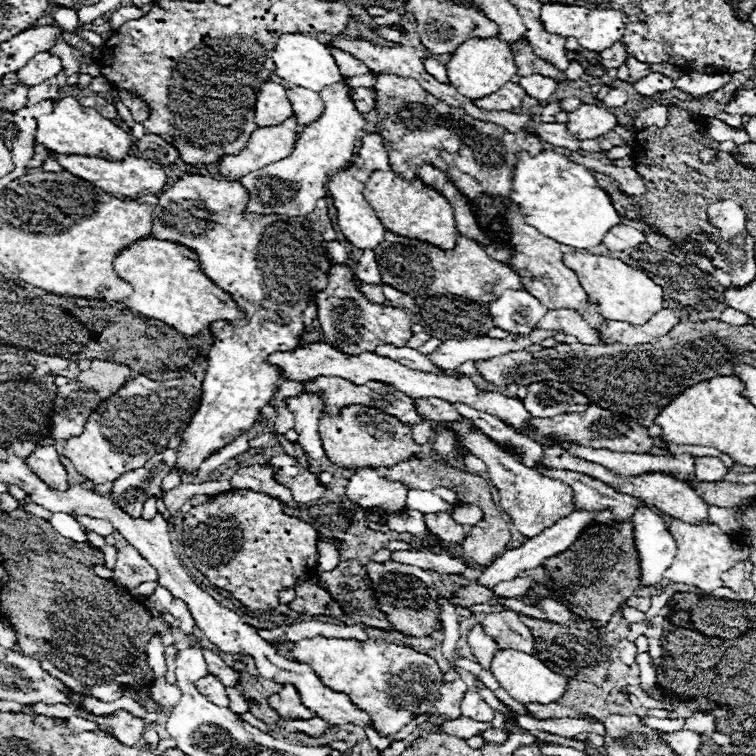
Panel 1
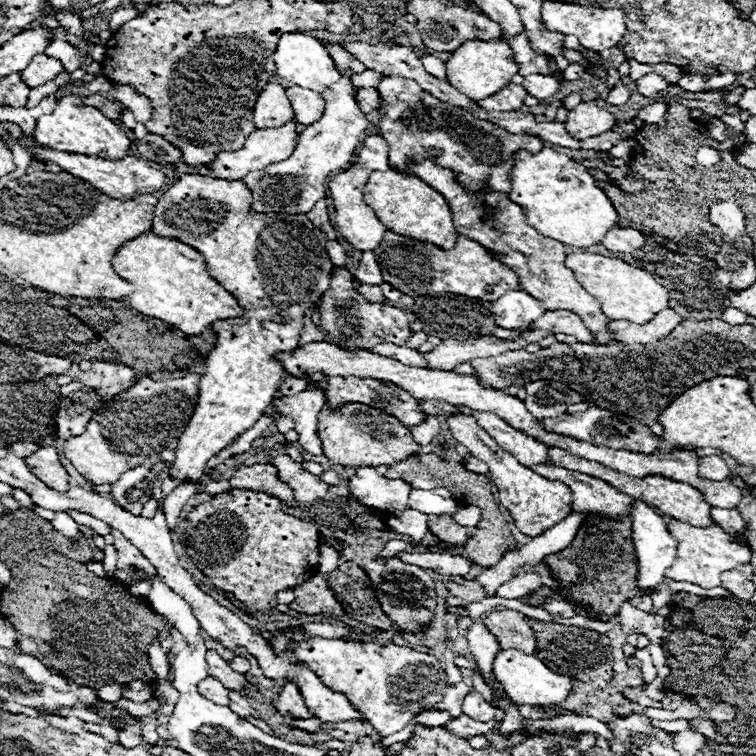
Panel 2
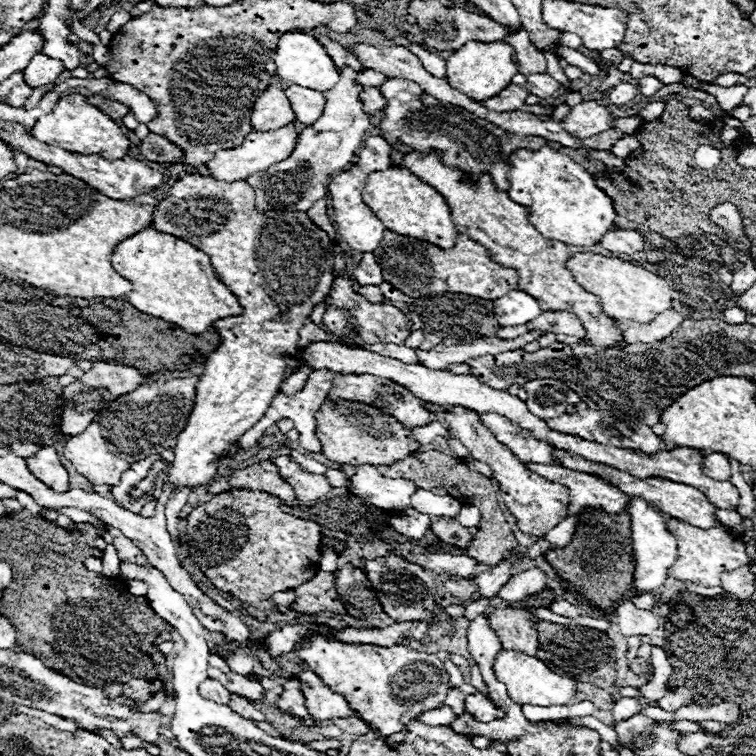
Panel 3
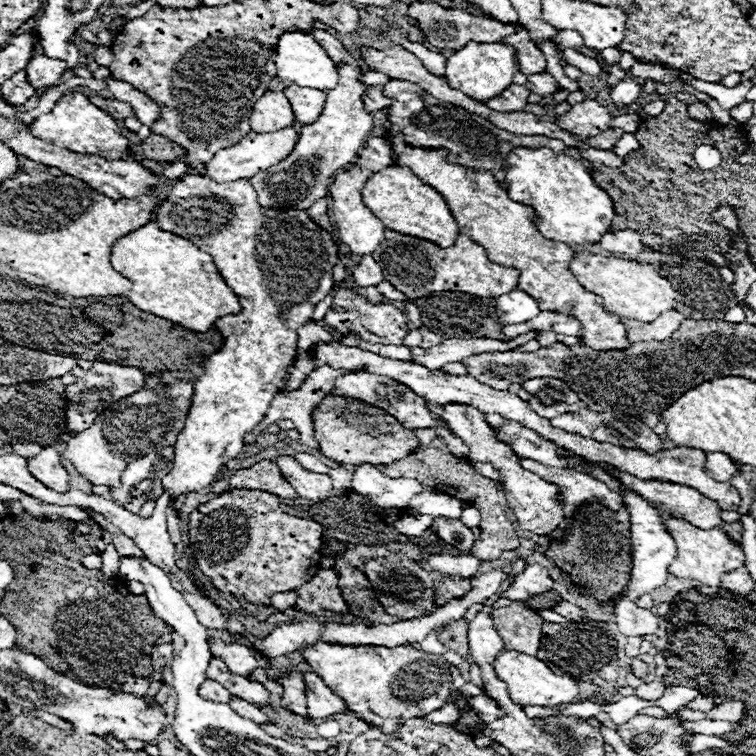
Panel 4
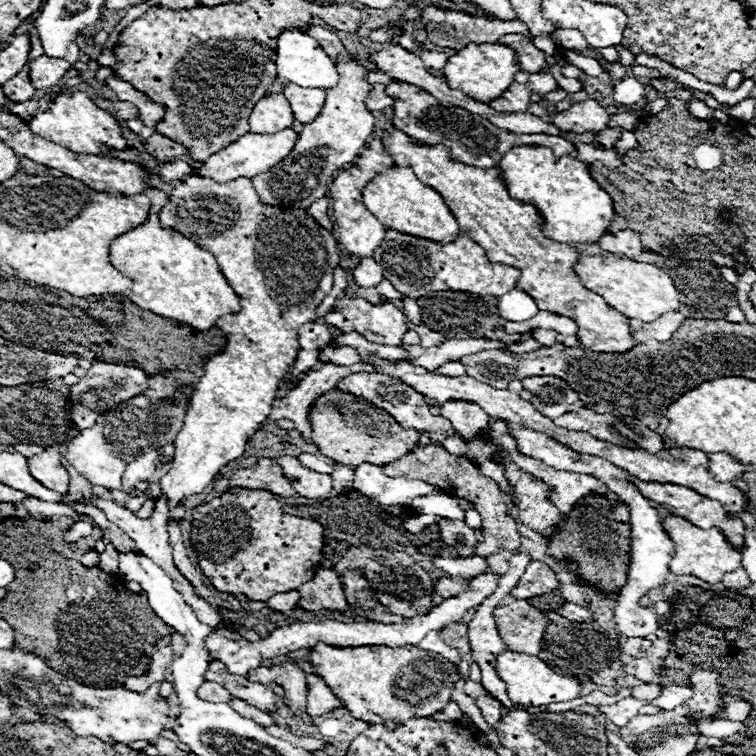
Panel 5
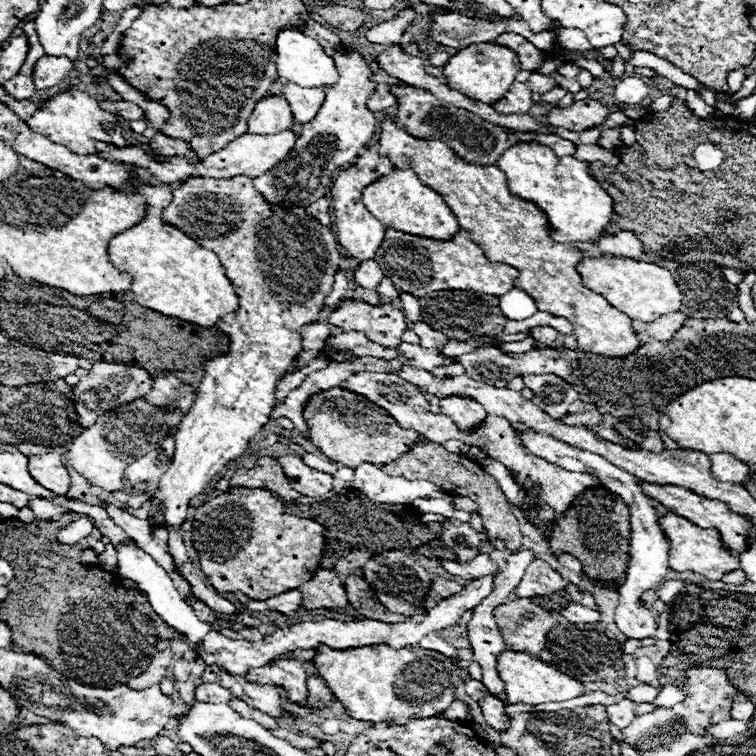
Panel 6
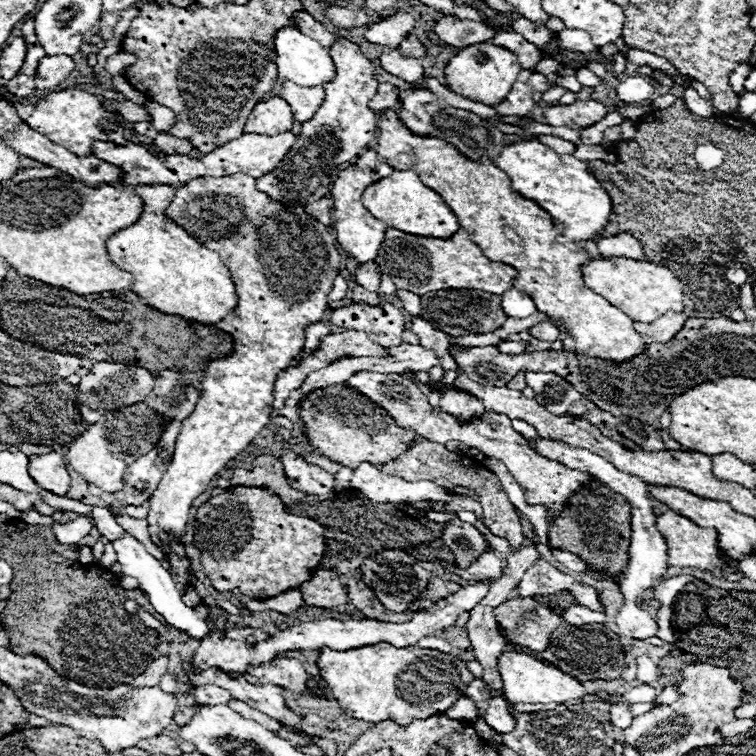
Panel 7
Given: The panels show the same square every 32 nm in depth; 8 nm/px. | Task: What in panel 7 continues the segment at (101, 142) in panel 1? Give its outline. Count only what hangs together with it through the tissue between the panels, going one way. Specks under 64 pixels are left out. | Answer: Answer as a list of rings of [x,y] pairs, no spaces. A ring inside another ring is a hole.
[[[68,88],[68,90],[48,94],[46,98],[36,102],[34,112],[26,118],[26,124],[30,124],[30,128],[44,134],[54,144],[62,144],[64,148],[68,148],[70,152],[74,152],[78,156],[92,154],[92,144],[96,140],[114,142],[120,146],[126,144],[126,140],[122,136],[122,132],[124,132],[122,118],[118,114],[106,112],[102,108],[100,100],[84,90],[70,90]]]

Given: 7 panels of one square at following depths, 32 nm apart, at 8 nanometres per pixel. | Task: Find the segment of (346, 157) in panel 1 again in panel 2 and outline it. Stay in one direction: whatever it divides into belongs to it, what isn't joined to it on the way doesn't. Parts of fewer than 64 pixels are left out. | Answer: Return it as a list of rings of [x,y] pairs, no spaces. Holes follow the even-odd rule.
[[[344,74],[338,84],[332,84],[322,92],[326,102],[324,114],[316,124],[310,124],[304,132],[300,132],[292,156],[278,164],[270,164],[264,170],[250,172],[250,176],[242,178],[242,182],[252,190],[254,212],[308,214],[320,198],[326,198],[328,180],[352,162],[354,150],[368,128],[368,120],[360,112],[358,102],[354,100],[354,92],[356,90],[350,84],[350,74]]]

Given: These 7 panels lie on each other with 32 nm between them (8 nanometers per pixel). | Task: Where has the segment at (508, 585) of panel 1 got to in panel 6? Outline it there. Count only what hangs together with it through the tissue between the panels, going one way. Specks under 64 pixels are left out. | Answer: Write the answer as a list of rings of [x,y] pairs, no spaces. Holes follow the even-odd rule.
[[[534,560],[520,584],[514,588],[514,594],[518,598],[532,598],[532,596],[542,596],[542,594],[552,594],[552,592],[558,592],[566,586],[566,582],[560,578],[558,572],[554,572],[546,562],[542,560]]]

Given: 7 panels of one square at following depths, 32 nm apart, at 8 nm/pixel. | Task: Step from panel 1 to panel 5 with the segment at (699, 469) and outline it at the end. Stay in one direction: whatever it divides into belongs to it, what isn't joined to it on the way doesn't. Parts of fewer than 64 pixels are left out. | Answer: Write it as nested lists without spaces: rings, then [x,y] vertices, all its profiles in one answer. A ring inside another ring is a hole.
[[[726,452],[708,454],[708,460],[710,460],[710,466],[708,466],[710,468],[710,474],[718,482],[732,482],[734,478],[740,478],[744,474],[744,466],[740,462],[736,462]]]

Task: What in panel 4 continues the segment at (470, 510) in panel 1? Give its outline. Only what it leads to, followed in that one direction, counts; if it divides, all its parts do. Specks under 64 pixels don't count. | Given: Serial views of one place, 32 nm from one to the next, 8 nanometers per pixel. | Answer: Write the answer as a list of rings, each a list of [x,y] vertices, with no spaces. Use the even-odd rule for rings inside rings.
[[[468,506],[468,508],[462,510],[460,520],[462,520],[468,528],[478,528],[478,524],[480,524],[481,521],[481,514],[478,512],[477,508],[474,508],[474,506]]]

